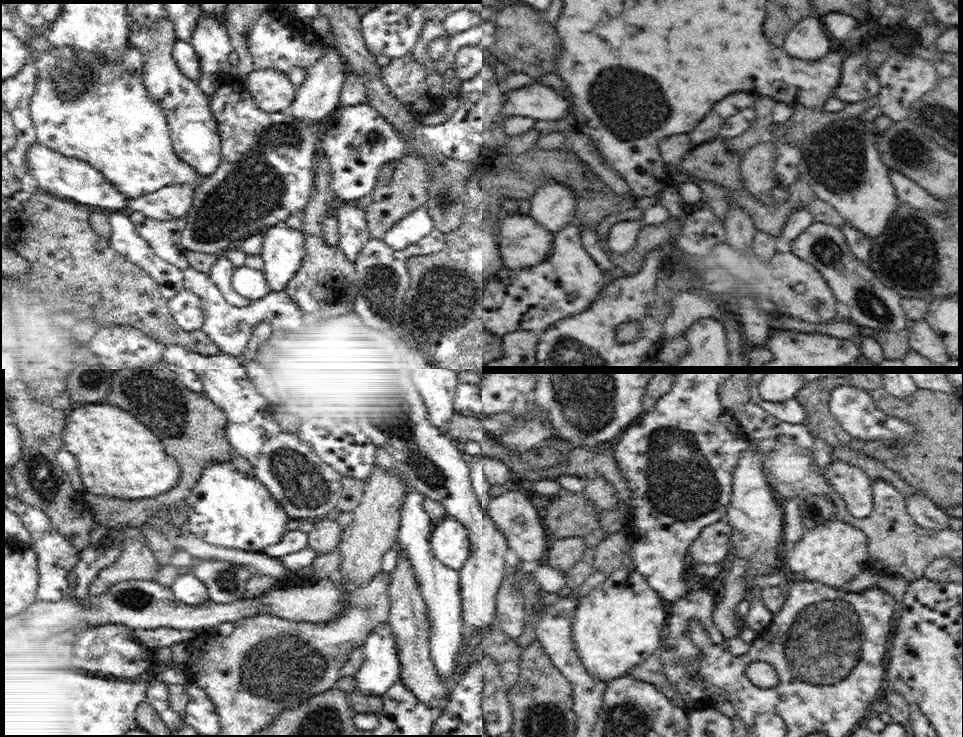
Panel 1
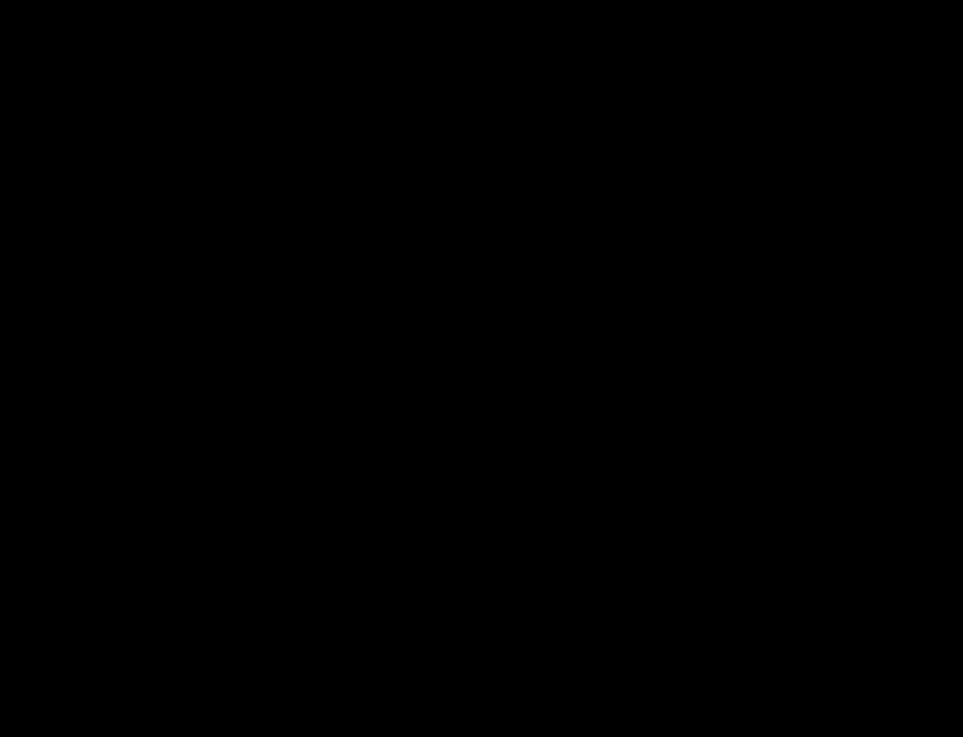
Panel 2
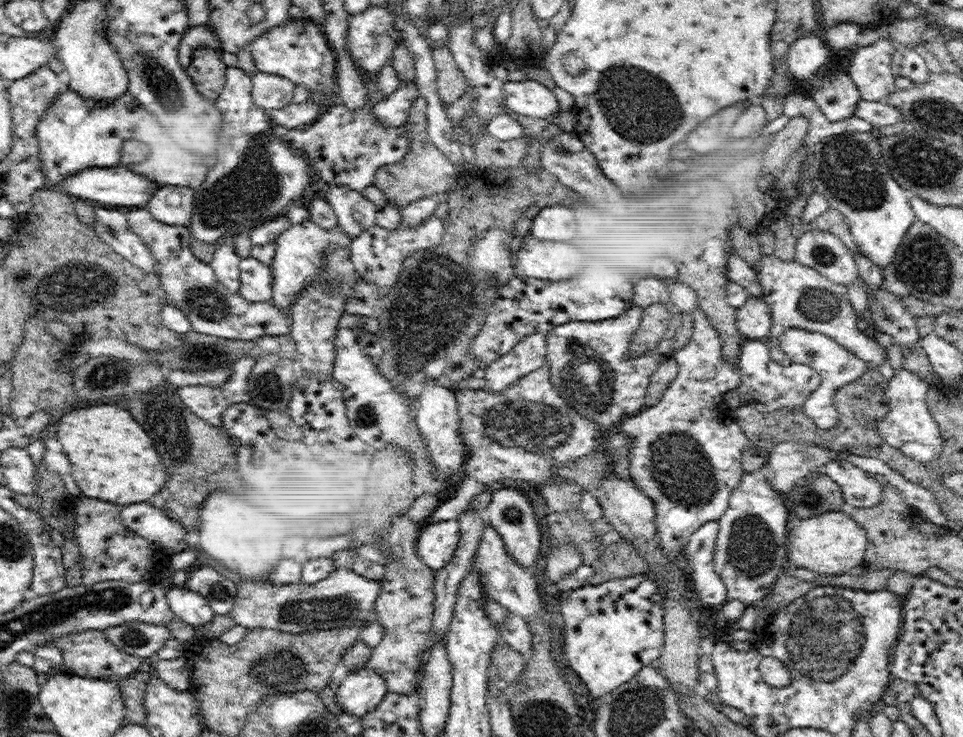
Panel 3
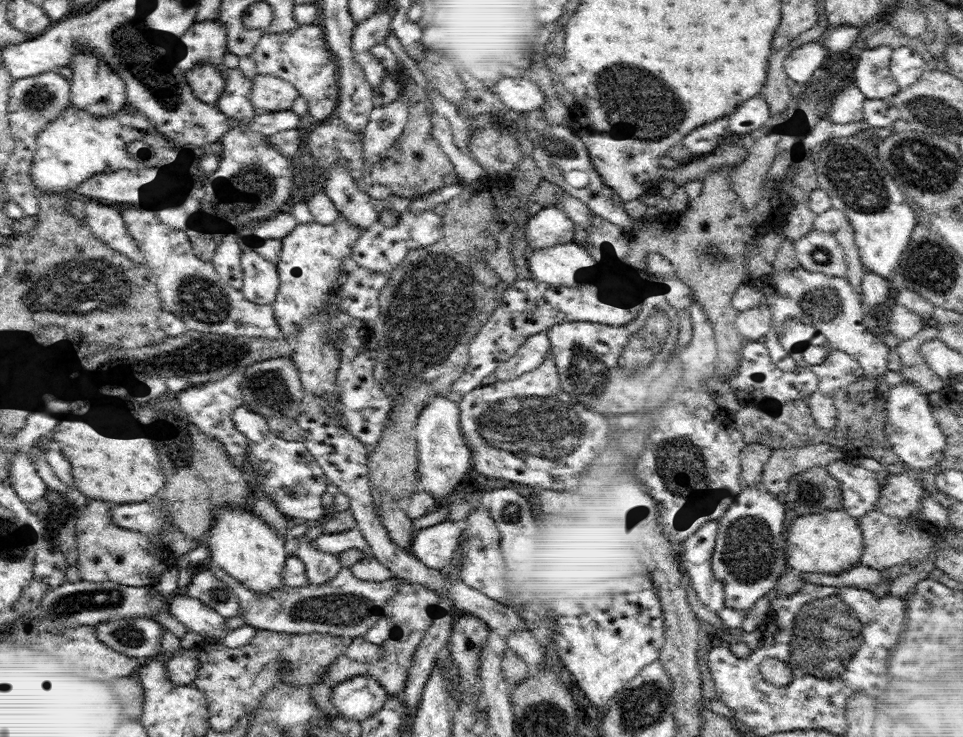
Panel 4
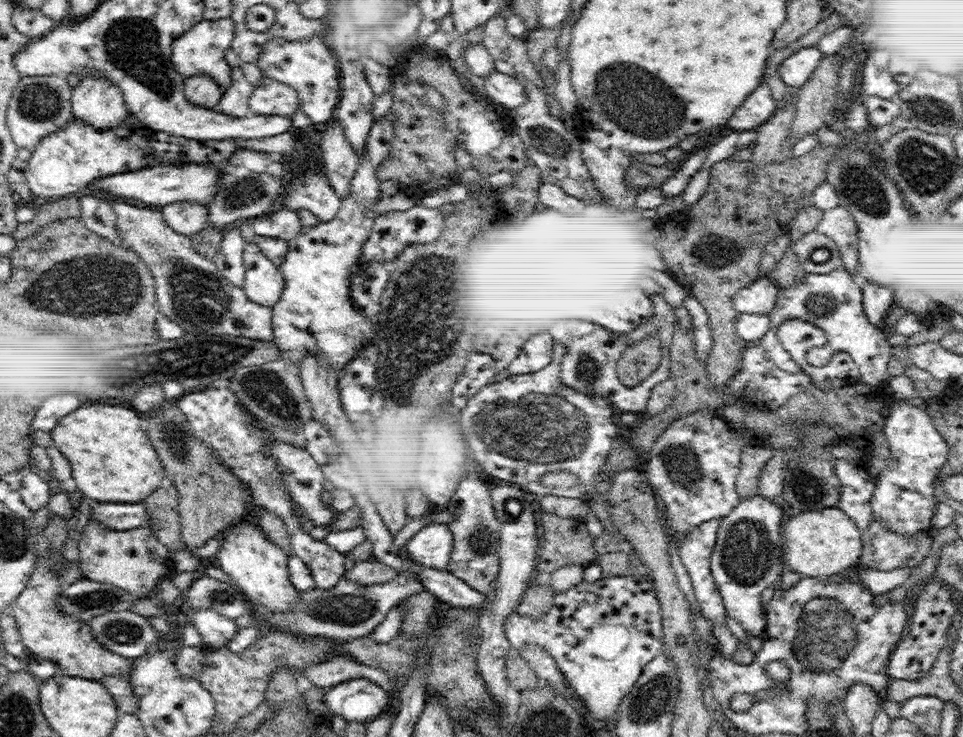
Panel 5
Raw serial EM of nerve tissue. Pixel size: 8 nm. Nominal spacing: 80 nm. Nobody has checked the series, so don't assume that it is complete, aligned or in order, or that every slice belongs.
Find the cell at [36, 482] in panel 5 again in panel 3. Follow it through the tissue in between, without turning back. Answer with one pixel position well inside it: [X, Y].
[19, 470]

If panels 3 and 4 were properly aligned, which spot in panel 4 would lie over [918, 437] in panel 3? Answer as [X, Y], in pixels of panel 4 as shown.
[918, 437]

